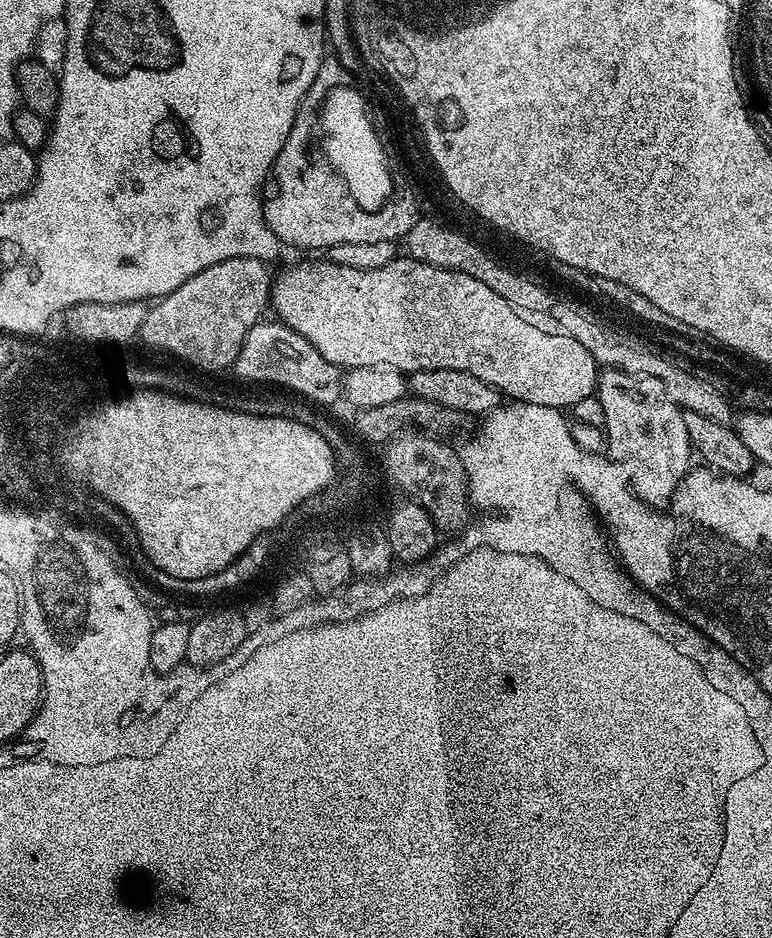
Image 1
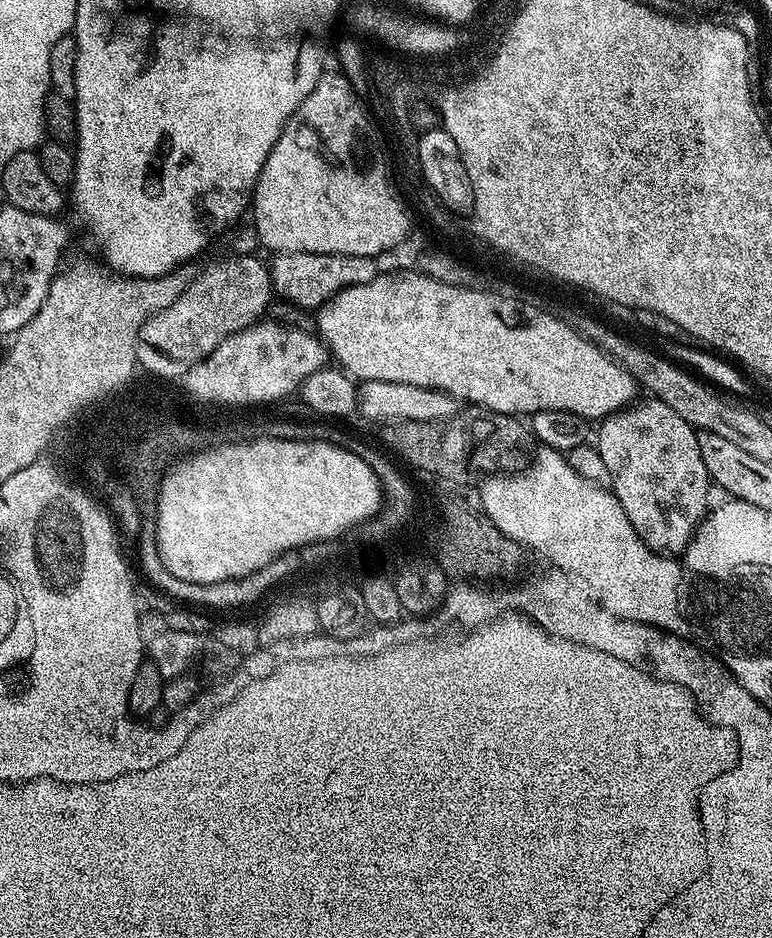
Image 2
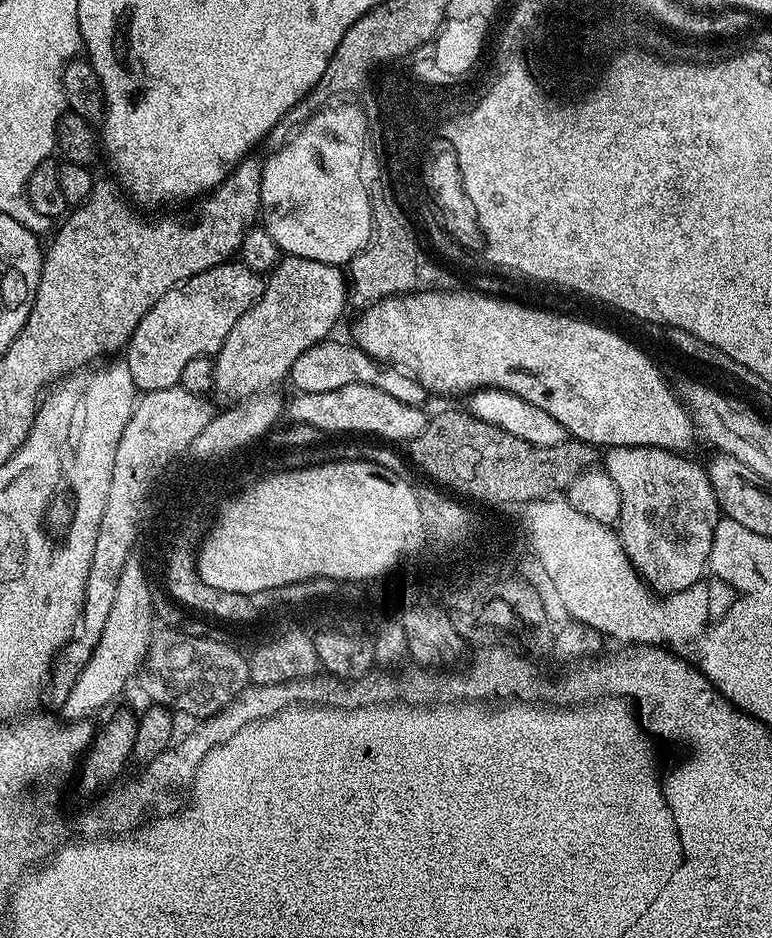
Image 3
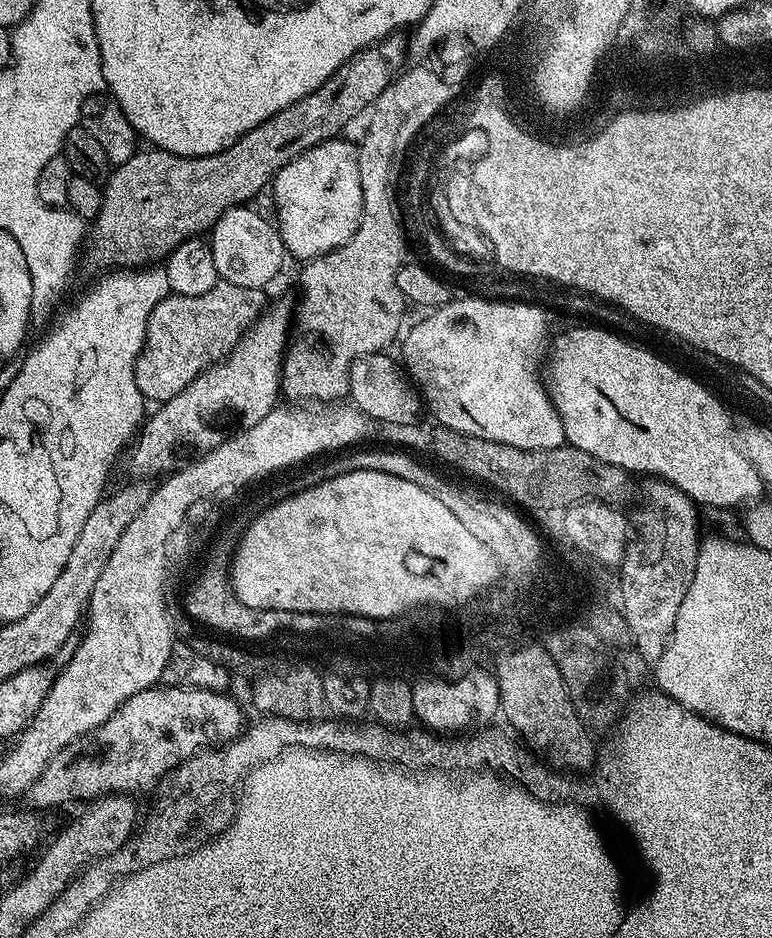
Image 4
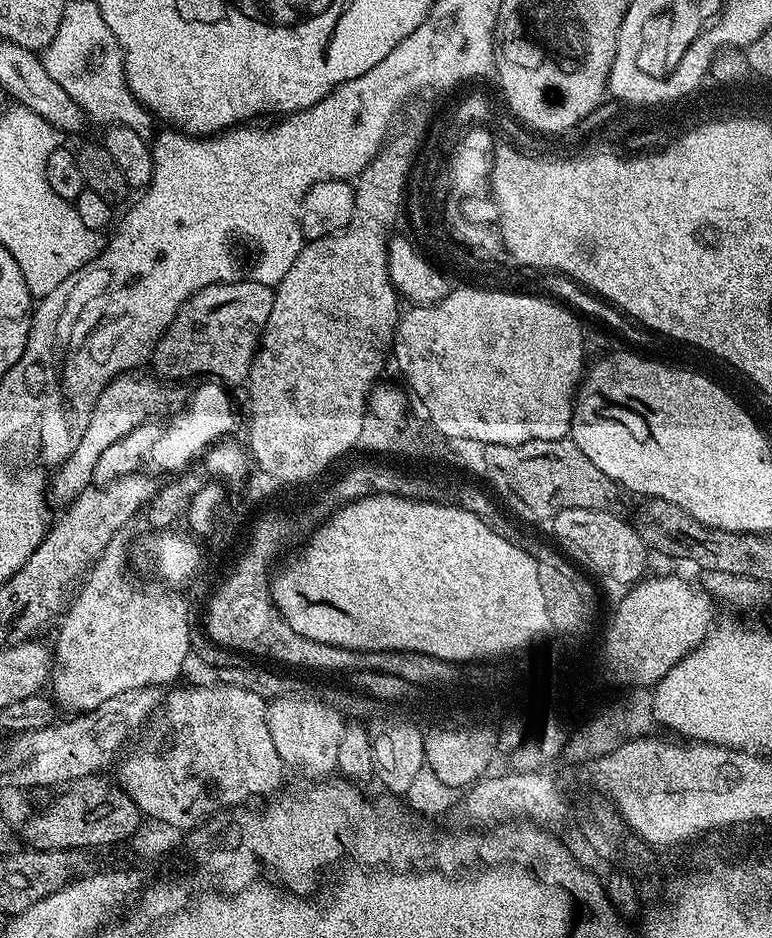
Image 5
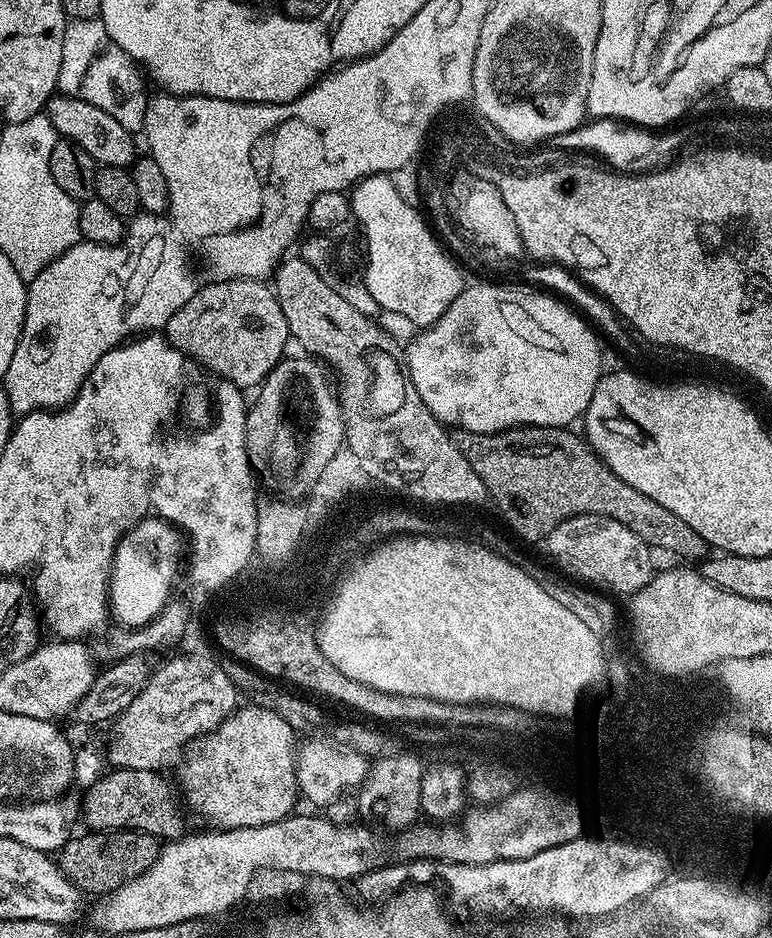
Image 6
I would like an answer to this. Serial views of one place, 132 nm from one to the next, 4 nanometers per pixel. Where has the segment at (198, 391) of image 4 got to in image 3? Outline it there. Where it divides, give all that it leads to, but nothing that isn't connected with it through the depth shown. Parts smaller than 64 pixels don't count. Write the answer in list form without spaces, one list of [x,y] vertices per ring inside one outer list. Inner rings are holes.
[[[285,255],[270,272],[267,273],[264,289],[258,302],[249,312],[242,314],[234,322],[234,330],[226,334],[219,352],[215,353],[216,365],[212,368],[212,388],[228,402],[243,402],[254,396],[275,389],[289,379],[289,372],[304,350],[310,349],[320,340],[333,335],[332,327],[340,320],[344,307],[350,304],[350,285],[343,267],[314,262],[310,258],[298,258]]]

